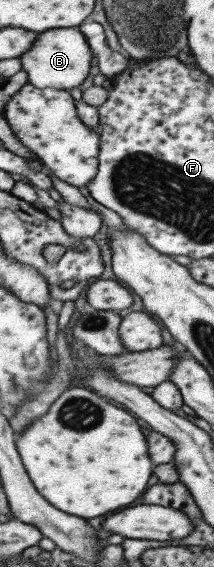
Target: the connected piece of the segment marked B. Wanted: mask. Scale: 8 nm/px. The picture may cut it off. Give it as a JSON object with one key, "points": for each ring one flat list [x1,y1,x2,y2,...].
{"points":[[78,26,56,28,38,32,28,50,20,54,22,71,27,75,27,83,42,88,66,90,77,87,88,75,92,51]]}

